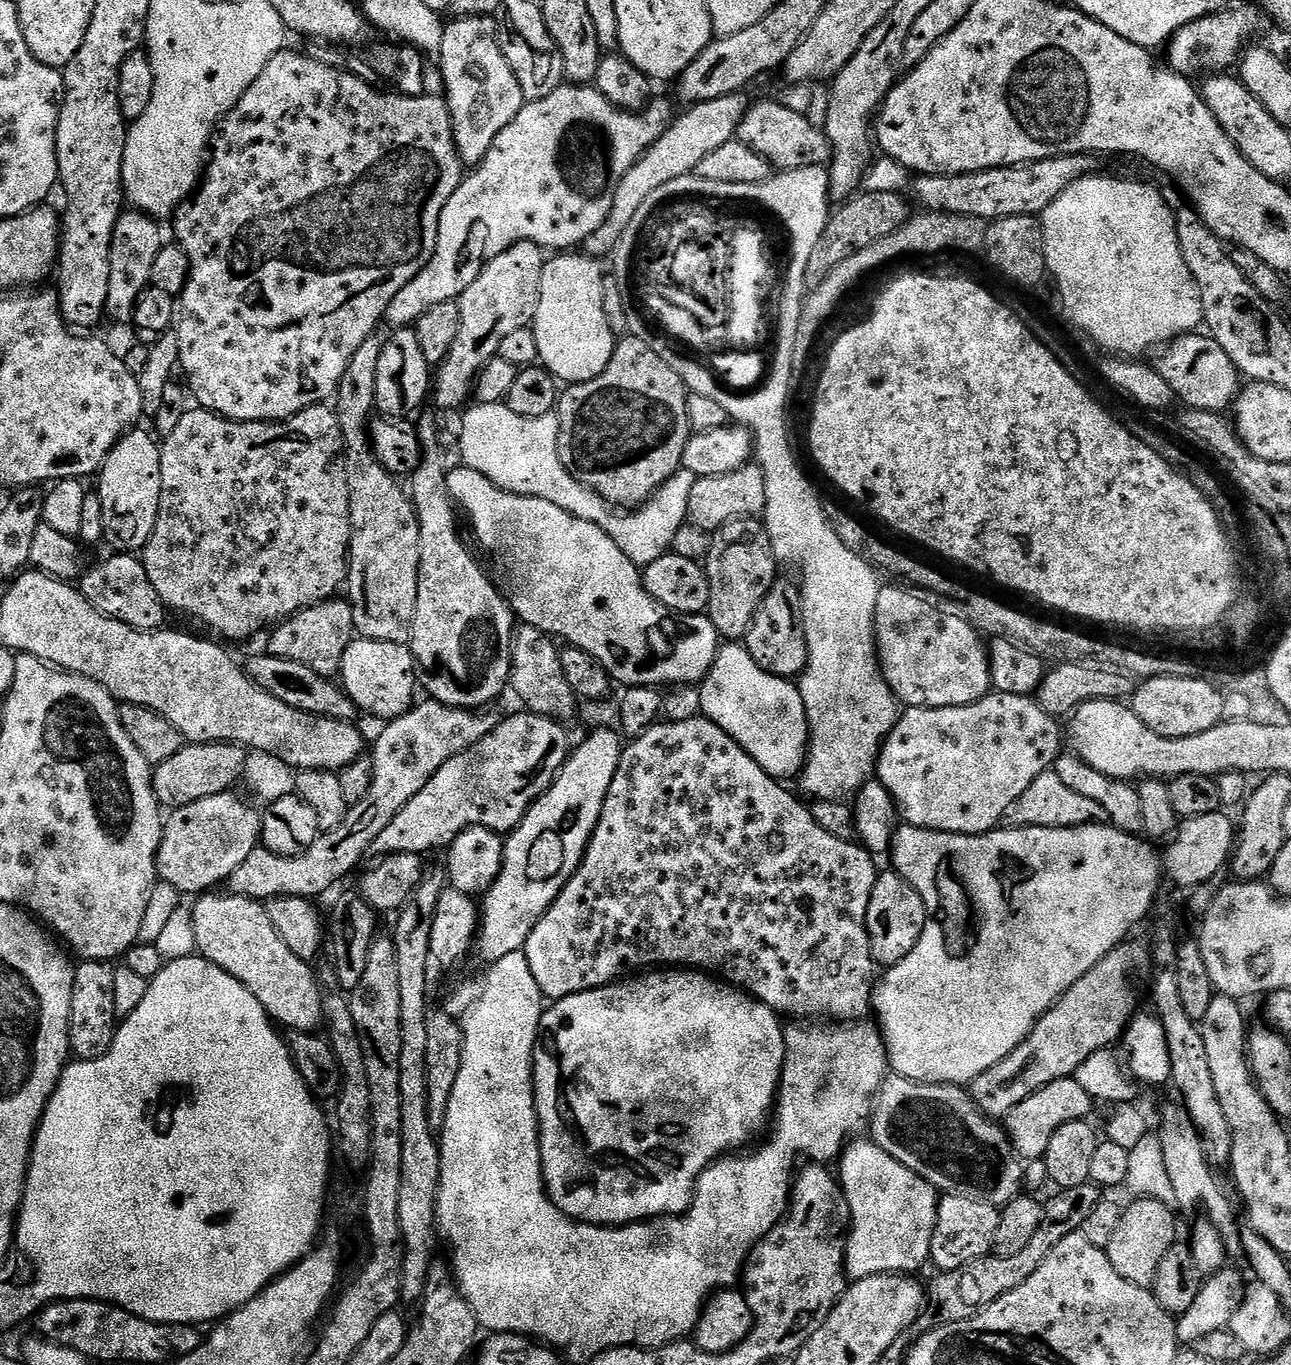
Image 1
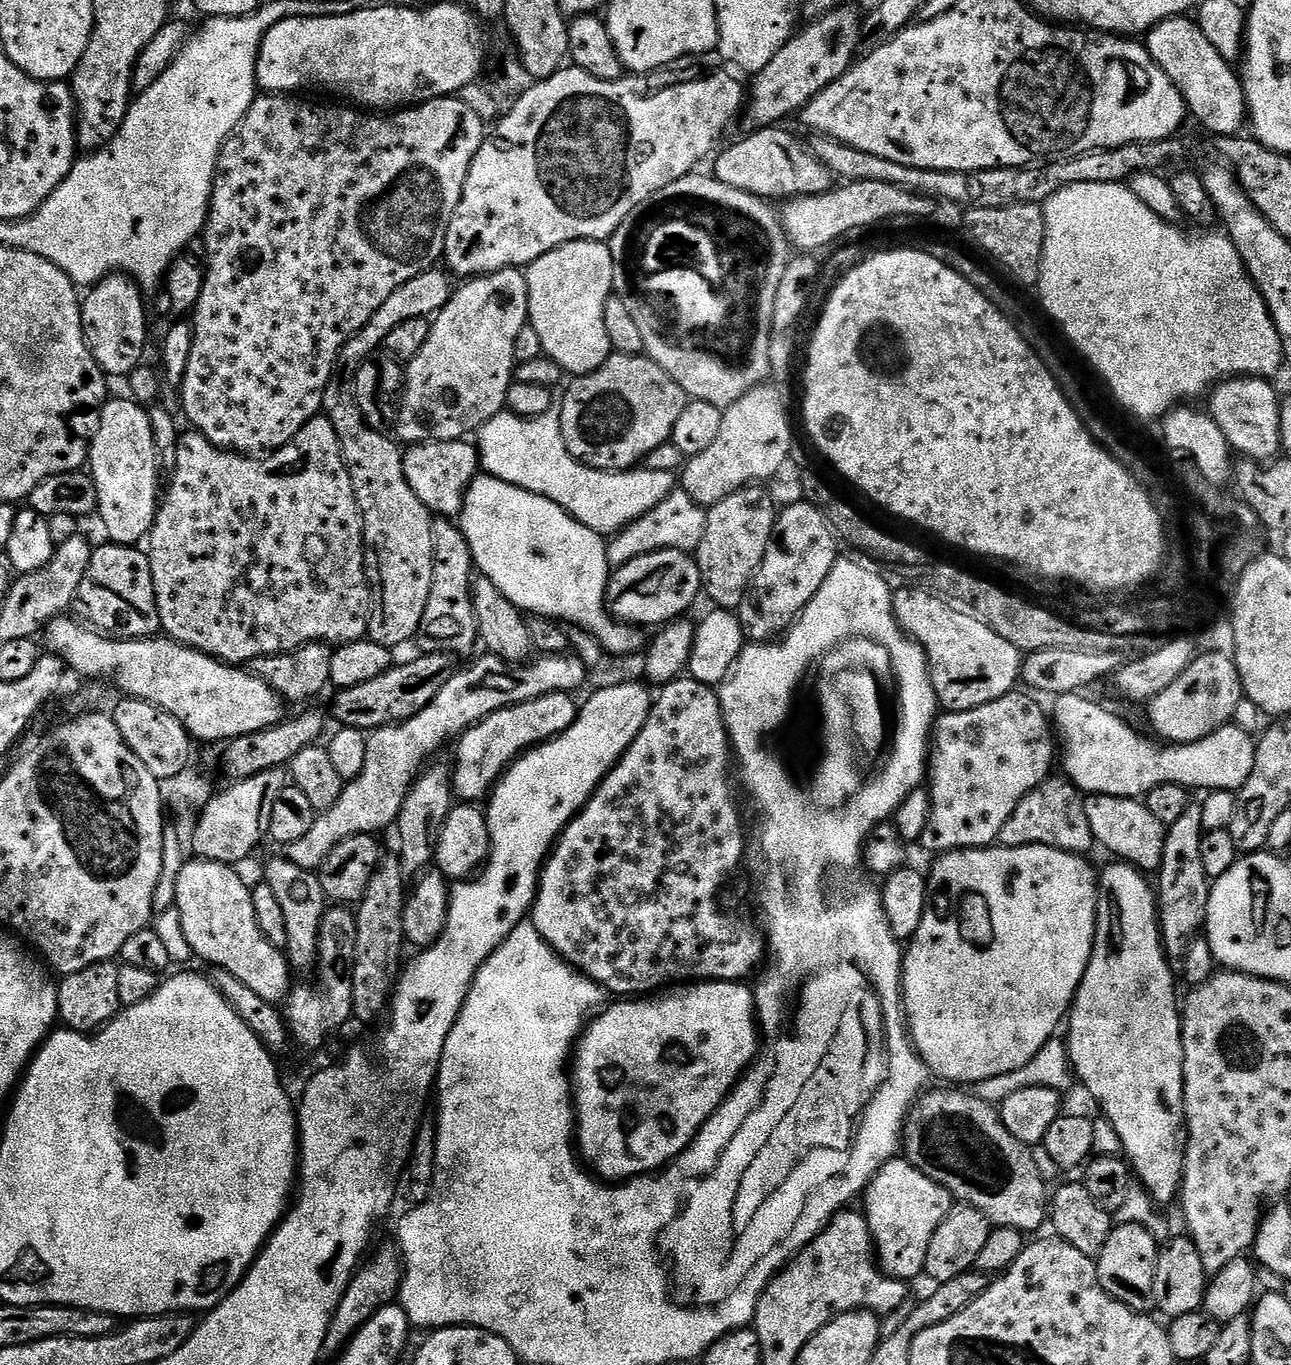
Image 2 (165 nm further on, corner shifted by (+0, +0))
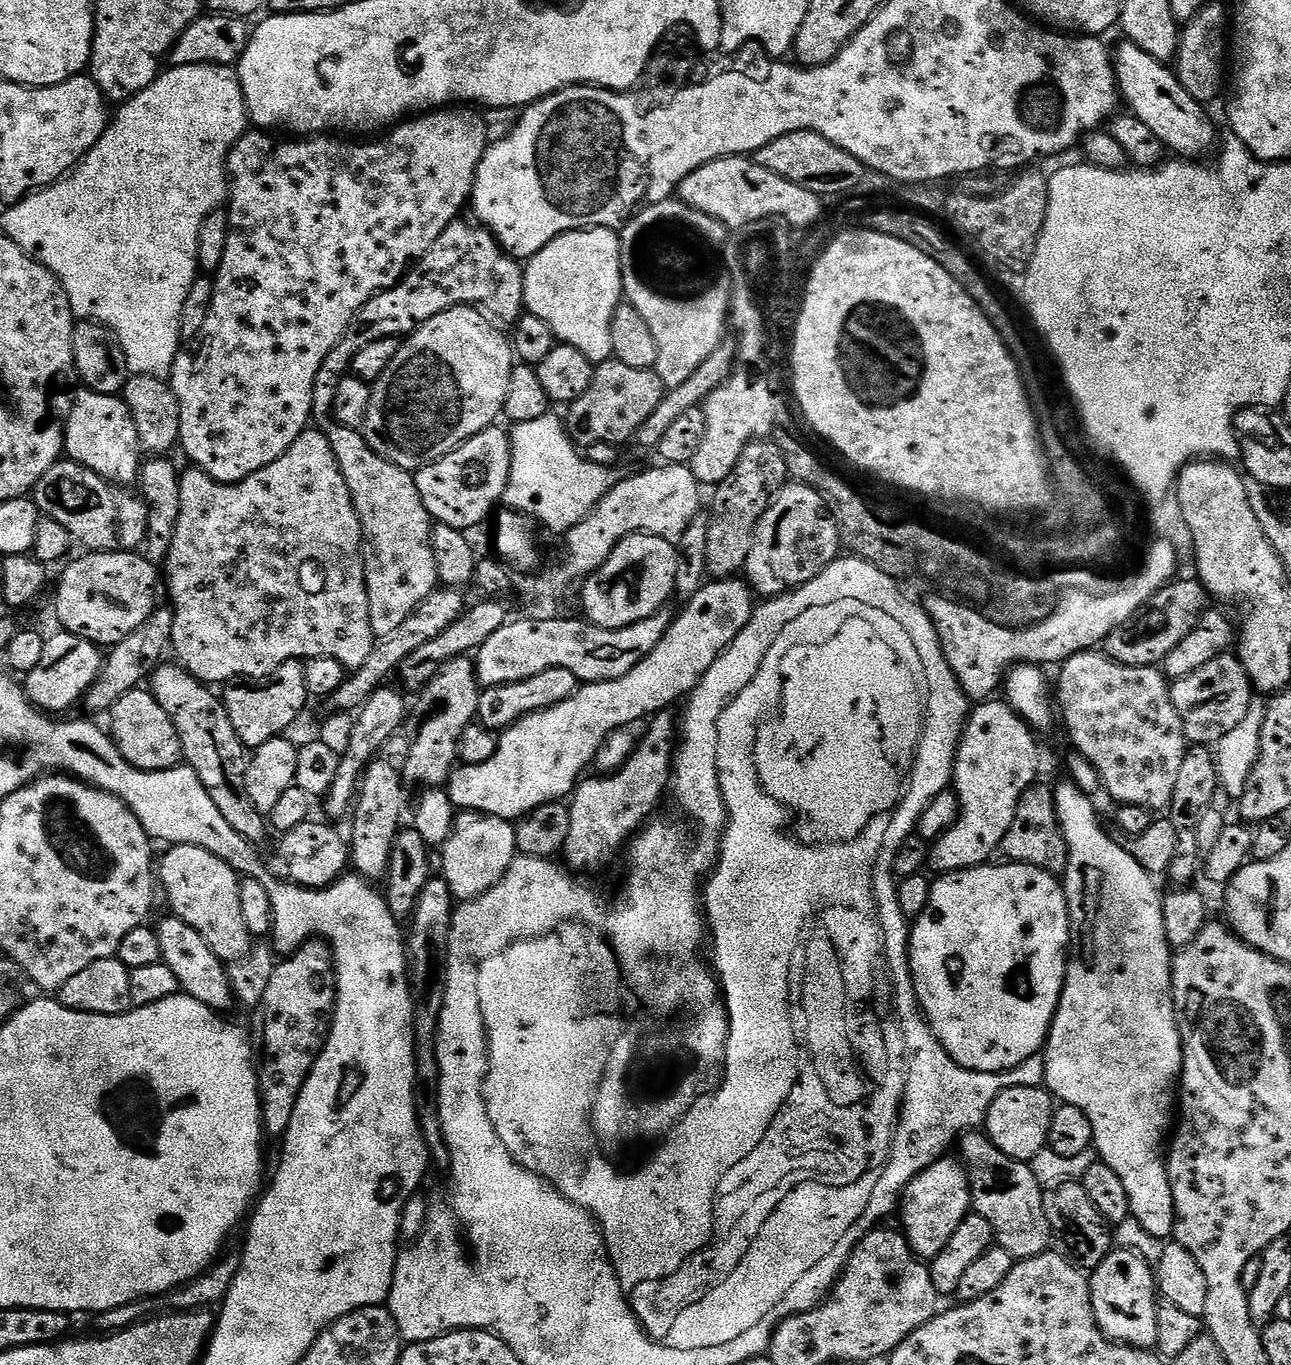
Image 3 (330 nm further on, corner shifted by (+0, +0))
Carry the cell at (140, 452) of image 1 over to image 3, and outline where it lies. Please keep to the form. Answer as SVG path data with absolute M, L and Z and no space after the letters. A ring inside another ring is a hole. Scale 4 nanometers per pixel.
M87 390L81 393L72 404L68 425L62 429L67 459L89 468L113 486L135 485L140 474L142 449L130 410L119 395L107 396Z

